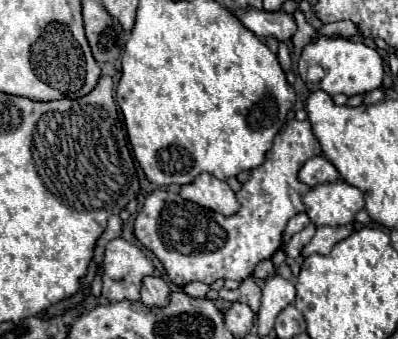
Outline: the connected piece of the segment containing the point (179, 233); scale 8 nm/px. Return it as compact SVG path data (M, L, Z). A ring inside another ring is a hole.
M291 120L275 136L267 160L251 170L251 180L247 180L237 192L237 200L241 202L237 214L221 216L183 200L167 188L157 188L147 196L135 218L135 238L161 260L169 282L175 286L185 286L195 280L211 284L227 278L241 282L253 274L261 260L271 258L279 250L287 220L305 210L303 194L311 188L299 182L297 174L309 158L319 154L321 146L311 124L307 120Z

